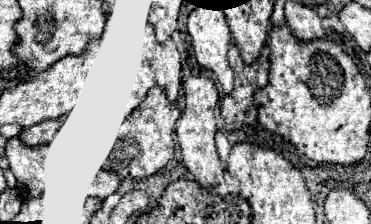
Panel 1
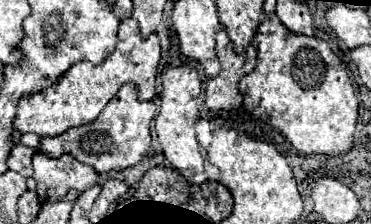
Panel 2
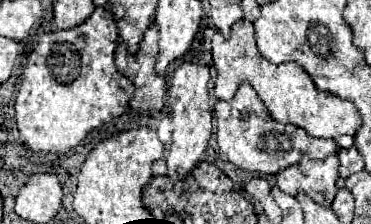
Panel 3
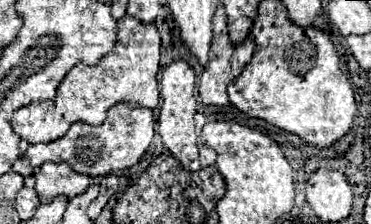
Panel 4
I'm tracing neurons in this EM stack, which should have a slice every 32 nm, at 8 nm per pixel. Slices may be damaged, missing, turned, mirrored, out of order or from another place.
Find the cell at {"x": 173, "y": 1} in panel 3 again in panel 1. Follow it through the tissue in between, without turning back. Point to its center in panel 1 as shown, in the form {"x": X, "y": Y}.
{"x": 209, "y": 34}

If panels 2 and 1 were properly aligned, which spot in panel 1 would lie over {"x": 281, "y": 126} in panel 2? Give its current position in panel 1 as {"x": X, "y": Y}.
{"x": 295, "y": 133}

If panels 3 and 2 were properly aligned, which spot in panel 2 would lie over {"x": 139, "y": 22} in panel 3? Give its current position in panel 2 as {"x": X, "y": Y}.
{"x": 234, "y": 21}

